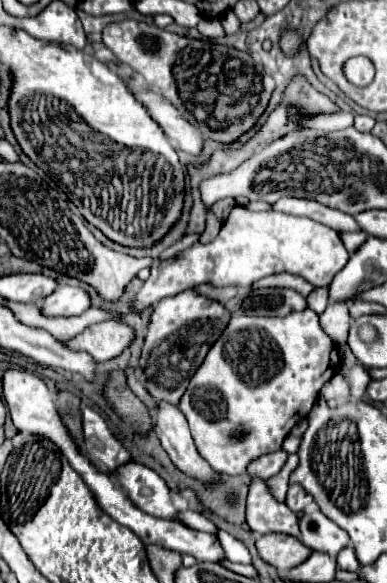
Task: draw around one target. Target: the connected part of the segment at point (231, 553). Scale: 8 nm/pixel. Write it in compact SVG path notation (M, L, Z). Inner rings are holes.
M222 530L218 534L218 540L222 542L222 548L226 550L226 560L240 562L240 564L250 564L250 560L252 560L250 552L246 550L246 546L240 540L236 540L234 536L230 536L230 534L222 532Z

